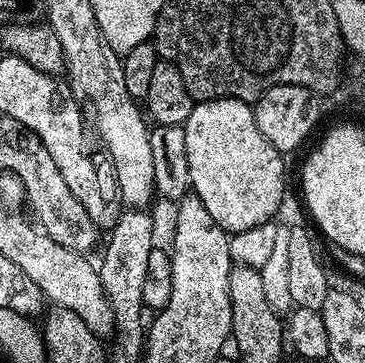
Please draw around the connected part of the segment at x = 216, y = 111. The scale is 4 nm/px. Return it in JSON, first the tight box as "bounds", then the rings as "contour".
{"bounds":[182,97,286,234],"contour":[[[217,97],[215,101],[199,101],[195,104],[194,110],[188,115],[186,124],[182,126],[184,131],[184,147],[188,147],[188,171],[190,172],[190,189],[198,196],[200,203],[204,203],[204,211],[208,211],[208,215],[212,215],[212,219],[216,219],[216,223],[227,234],[239,233],[246,231],[248,227],[254,227],[264,221],[269,221],[275,215],[278,204],[282,201],[282,196],[286,193],[286,165],[283,154],[278,152],[276,147],[272,147],[272,143],[268,143],[268,139],[264,139],[264,135],[260,135],[260,127],[256,127],[256,119],[254,118],[254,110],[245,101],[237,101],[235,97]]]}

